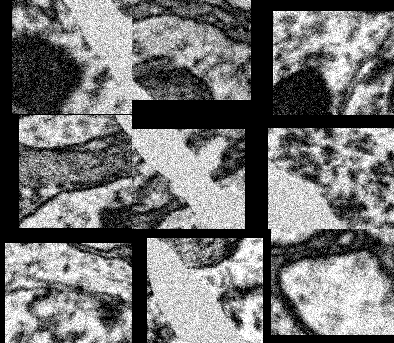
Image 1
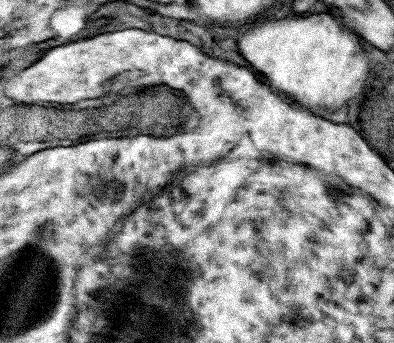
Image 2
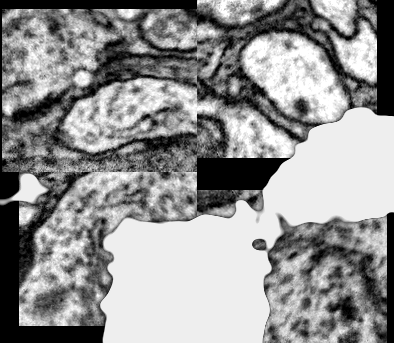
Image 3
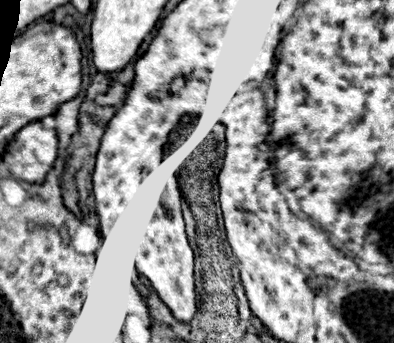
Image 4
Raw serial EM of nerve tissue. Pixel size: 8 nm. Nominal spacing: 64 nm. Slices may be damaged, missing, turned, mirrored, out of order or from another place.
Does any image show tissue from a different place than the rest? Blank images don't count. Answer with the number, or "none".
none

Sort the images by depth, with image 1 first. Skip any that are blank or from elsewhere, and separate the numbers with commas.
1, 2, 4, 3

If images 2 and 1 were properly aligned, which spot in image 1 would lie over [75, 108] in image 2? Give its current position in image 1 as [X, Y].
[87, 151]

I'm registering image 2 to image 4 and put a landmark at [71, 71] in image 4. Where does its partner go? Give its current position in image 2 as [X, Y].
[232, 4]

